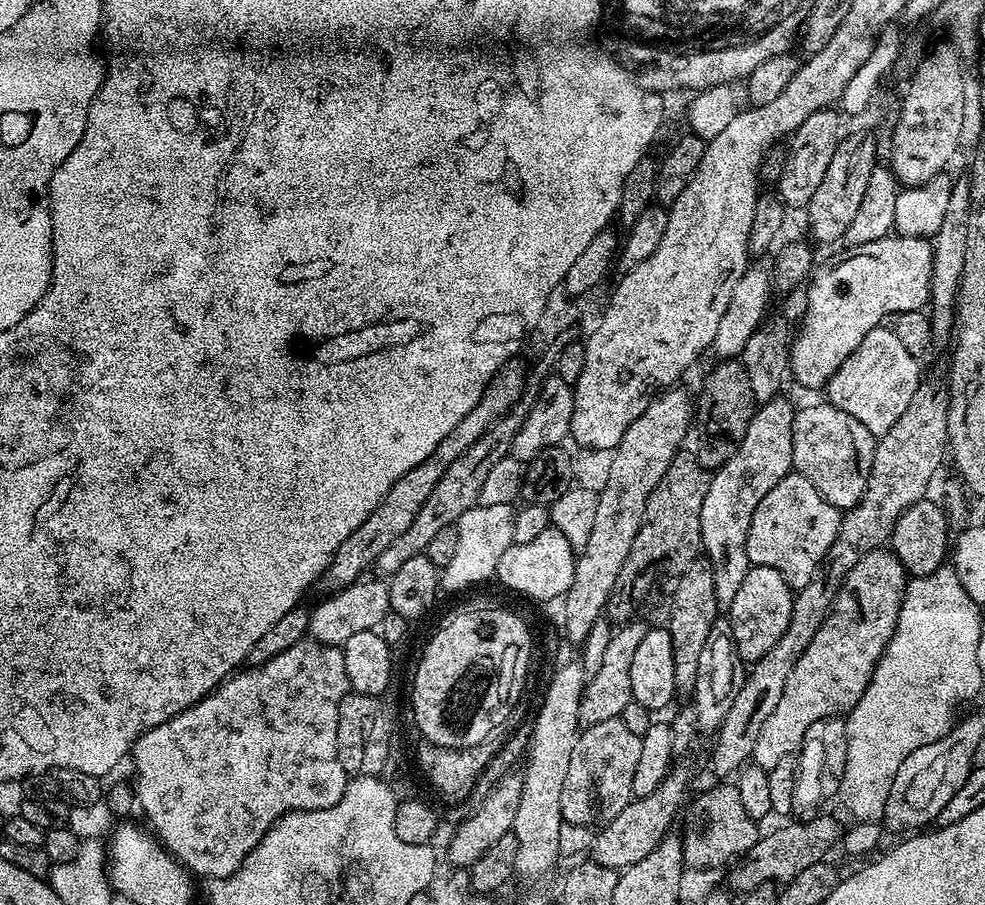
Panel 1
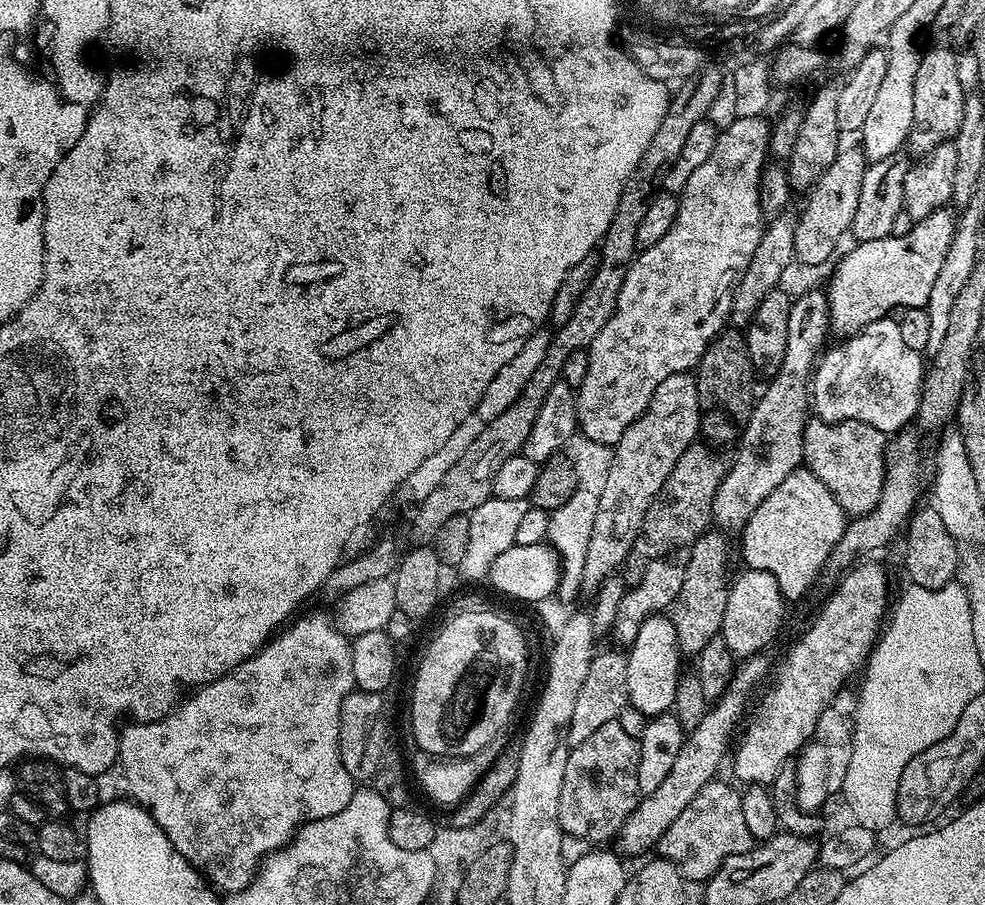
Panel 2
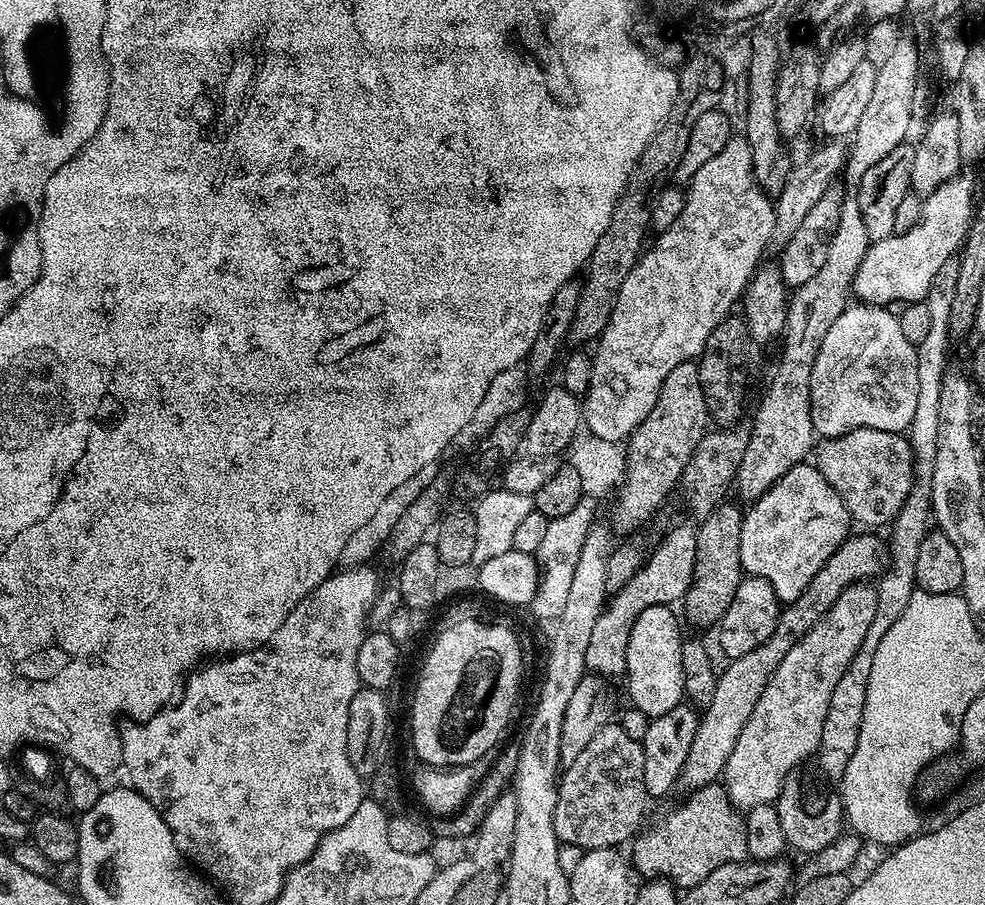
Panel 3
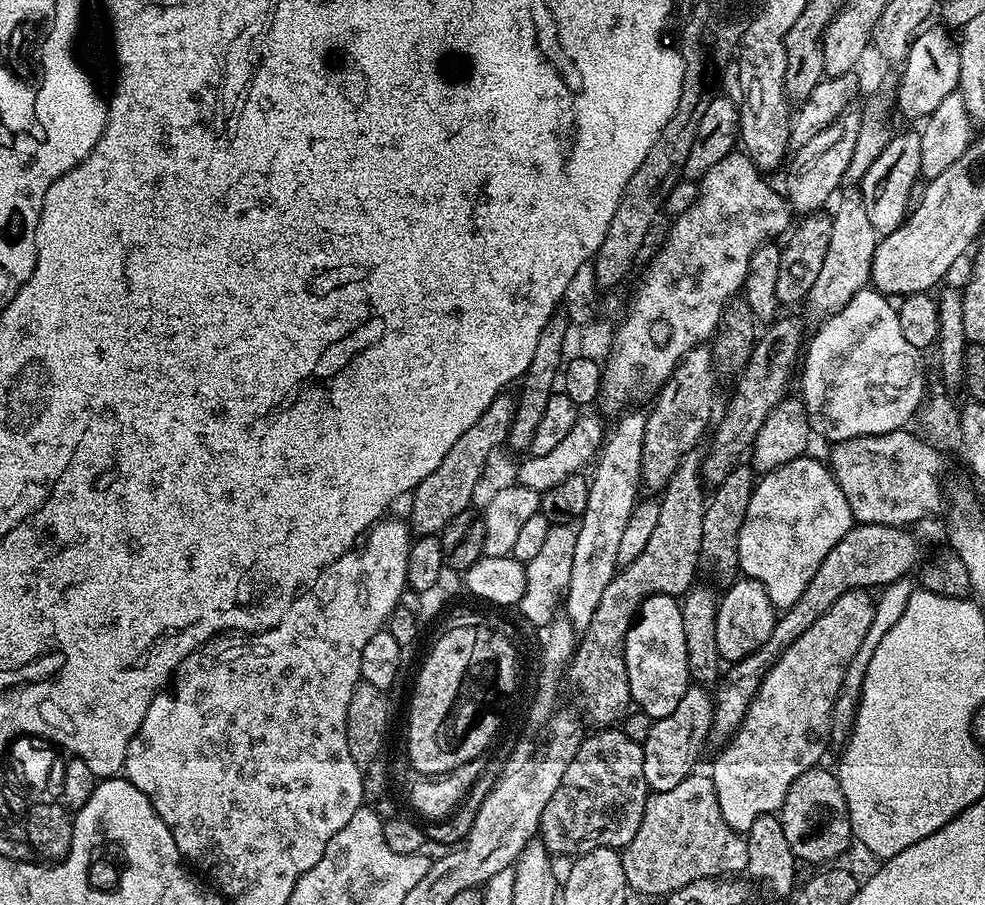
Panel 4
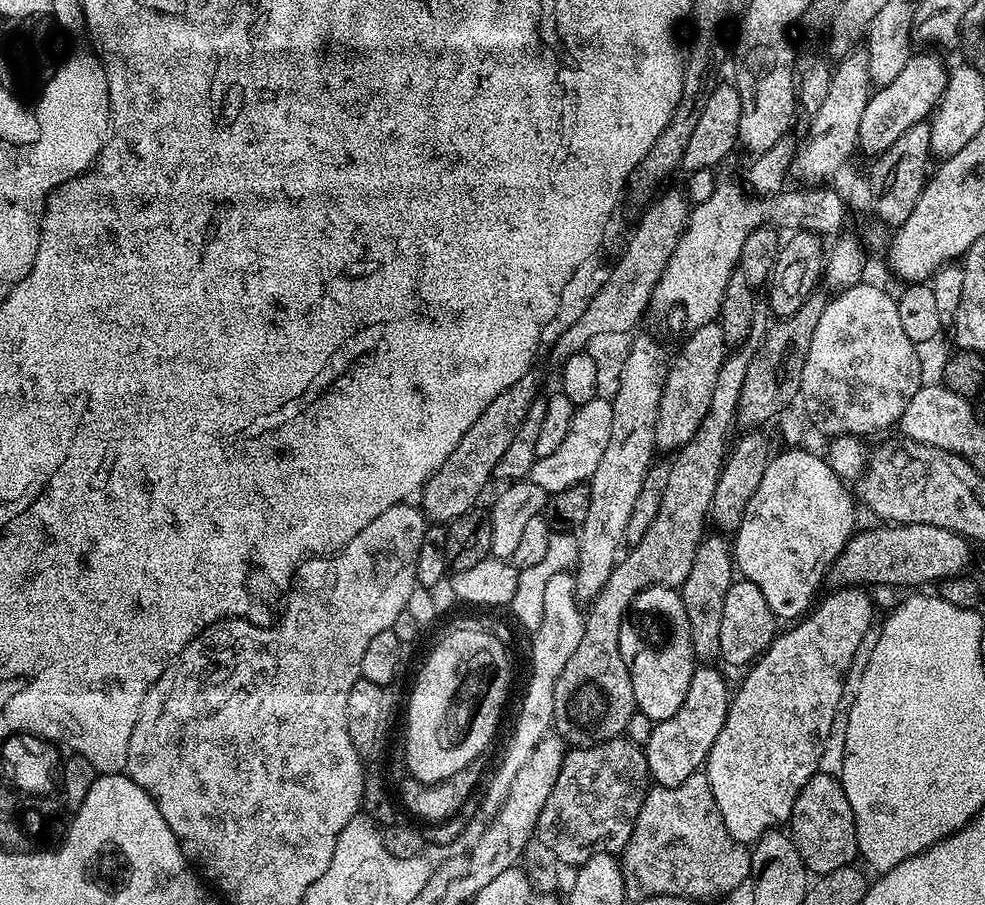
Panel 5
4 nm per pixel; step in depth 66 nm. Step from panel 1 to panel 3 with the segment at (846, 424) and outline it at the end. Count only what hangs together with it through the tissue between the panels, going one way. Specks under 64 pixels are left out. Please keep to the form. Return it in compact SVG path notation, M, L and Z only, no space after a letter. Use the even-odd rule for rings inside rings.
M852 428L846 434L841 436L829 436L827 438L821 439L819 443L815 445L814 448L814 463L816 469L822 474L822 478L826 478L826 482L830 482L830 486L834 486L834 490L838 494L838 498L842 498L842 502L846 506L849 517L853 521L856 520L868 530L880 530L880 528L885 524L885 526L891 525L895 517L903 508L903 503L906 502L907 495L911 492L912 484L912 448L909 444L909 439L907 435L898 432L887 432L886 430L874 430L873 428Z

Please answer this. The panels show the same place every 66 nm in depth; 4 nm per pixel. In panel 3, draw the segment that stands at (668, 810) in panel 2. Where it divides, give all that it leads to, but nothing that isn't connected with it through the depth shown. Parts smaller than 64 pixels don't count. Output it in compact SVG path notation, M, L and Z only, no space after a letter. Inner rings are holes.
M864 530L861 533L861 536L852 534L843 540L838 550L830 554L822 570L818 570L818 574L810 578L806 590L802 590L802 594L798 594L792 604L781 607L774 634L770 634L770 638L766 638L762 646L754 646L750 654L742 654L742 658L728 660L725 668L719 669L714 698L710 698L710 706L706 706L699 713L698 730L694 730L690 754L686 754L686 762L680 771L678 784L681 789L684 787L684 790L695 790L707 784L715 784L723 777L726 762L738 742L738 734L742 734L742 726L746 726L750 714L754 714L754 706L762 690L766 690L774 670L778 670L782 658L786 658L786 654L790 654L790 650L794 650L794 646L798 646L802 638L806 638L811 628L818 626L830 606L838 602L838 598L850 585L872 582L883 575L889 563L887 543L883 539L880 541L876 537L879 535L871 531Z

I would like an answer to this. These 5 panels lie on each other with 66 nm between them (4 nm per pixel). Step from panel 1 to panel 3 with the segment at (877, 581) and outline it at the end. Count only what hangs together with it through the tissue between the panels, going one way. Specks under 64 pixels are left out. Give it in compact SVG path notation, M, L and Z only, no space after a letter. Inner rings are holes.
M871 583L850 585L774 670L724 767L722 783L737 810L775 802L784 779L793 775L803 760L811 761L817 755L830 696L866 637L877 609L875 596Z

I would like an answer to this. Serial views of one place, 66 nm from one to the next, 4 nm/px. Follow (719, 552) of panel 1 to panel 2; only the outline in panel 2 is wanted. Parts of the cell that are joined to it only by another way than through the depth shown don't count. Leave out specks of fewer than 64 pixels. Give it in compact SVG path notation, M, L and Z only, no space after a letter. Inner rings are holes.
M823 291L804 292L800 297L797 295L790 310L790 323L786 329L786 355L782 358L782 366L778 366L775 376L767 381L768 389L765 392L763 389L752 405L752 413L744 431L740 433L735 449L736 457L731 457L726 478L722 478L722 486L718 486L718 494L714 494L712 499L712 518L717 529L728 534L743 533L754 510L758 510L758 506L762 506L762 502L766 502L766 498L770 498L770 494L774 494L774 490L778 490L778 486L782 486L782 482L786 482L786 478L790 478L790 474L803 465L802 434L810 419L810 381L818 363L818 355L825 347L824 338L829 334L827 295Z

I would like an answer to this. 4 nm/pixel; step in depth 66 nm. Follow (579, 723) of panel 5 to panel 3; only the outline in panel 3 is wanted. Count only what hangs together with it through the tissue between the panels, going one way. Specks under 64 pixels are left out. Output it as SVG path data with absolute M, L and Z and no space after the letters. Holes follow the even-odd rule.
M676 524L660 540L660 545L647 553L639 570L623 586L622 590L609 595L604 609L598 614L598 622L594 622L594 630L590 630L590 642L586 646L585 669L601 678L623 677L628 663L626 650L630 642L630 630L634 630L634 622L638 622L638 614L642 610L650 610L650 606L669 606L683 601L694 574L694 554L696 553L696 528L688 524Z

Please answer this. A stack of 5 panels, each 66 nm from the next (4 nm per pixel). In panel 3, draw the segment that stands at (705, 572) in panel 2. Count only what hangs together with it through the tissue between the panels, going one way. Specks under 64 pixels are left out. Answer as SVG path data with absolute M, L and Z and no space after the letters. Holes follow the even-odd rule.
M722 502L713 512L699 521L696 528L696 553L694 574L682 601L683 619L696 628L719 625L726 614L734 594L738 590L744 567L742 566L742 522L744 512L741 505Z

